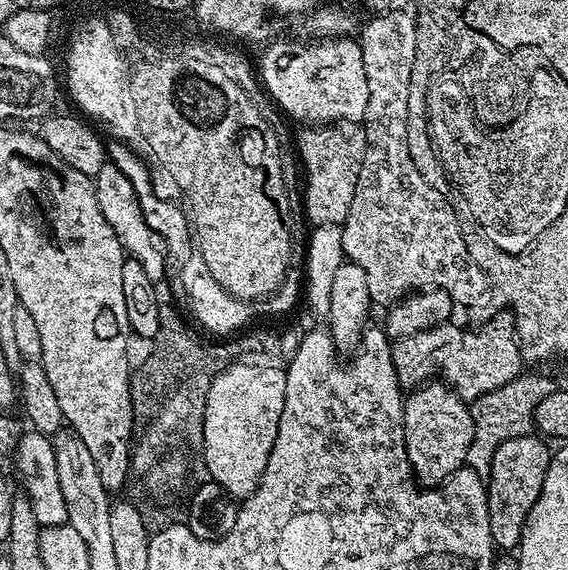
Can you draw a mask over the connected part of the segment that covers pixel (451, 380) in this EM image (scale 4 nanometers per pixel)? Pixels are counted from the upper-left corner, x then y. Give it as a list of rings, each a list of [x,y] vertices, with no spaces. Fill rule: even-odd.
[[[500,312],[495,313],[493,317],[495,318],[492,319],[491,322],[487,324],[486,330],[480,331],[479,334],[473,334],[473,332],[470,330],[461,330],[461,328],[458,326],[450,326],[451,324],[439,324],[430,327],[429,330],[418,330],[417,333],[415,334],[401,335],[401,337],[397,339],[398,342],[395,341],[390,348],[390,351],[392,352],[392,364],[396,368],[396,376],[398,377],[399,386],[403,388],[417,388],[423,385],[423,383],[425,383],[427,379],[429,379],[431,376],[437,375],[434,373],[436,373],[437,370],[439,370],[439,372],[443,374],[439,375],[441,375],[441,377],[445,379],[445,381],[449,383],[449,385],[453,386],[454,389],[458,391],[458,395],[460,395],[462,401],[467,404],[473,404],[473,402],[475,402],[481,394],[487,394],[488,392],[492,392],[496,388],[500,388],[504,384],[508,384],[513,378],[517,378],[519,374],[523,373],[524,361],[523,361],[523,351],[519,347],[518,339],[517,337],[512,336],[516,330],[515,319],[510,316],[507,316],[507,318],[503,318],[506,316]]]

